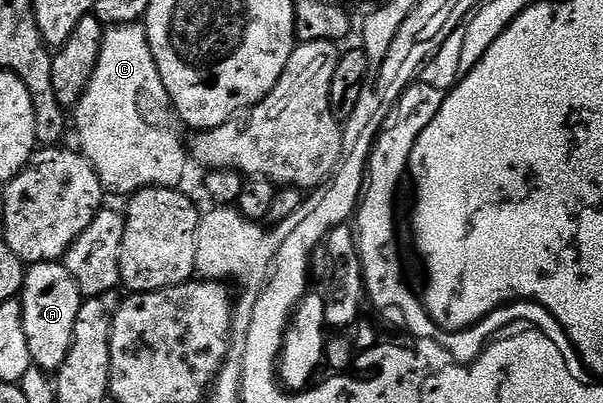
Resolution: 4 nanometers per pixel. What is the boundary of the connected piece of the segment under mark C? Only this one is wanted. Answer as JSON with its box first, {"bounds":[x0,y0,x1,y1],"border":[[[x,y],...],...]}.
{"bounds":[75,23,187,197],"border":[[[128,23],[127,25],[119,25],[118,27],[110,27],[105,32],[103,37],[103,43],[99,49],[99,61],[95,65],[95,71],[91,73],[91,81],[87,81],[87,89],[83,93],[83,97],[77,102],[75,108],[75,114],[77,114],[77,139],[79,144],[79,150],[84,155],[85,160],[88,161],[95,169],[95,173],[99,177],[102,187],[106,192],[112,193],[113,191],[117,195],[122,197],[128,197],[134,195],[137,191],[142,191],[148,187],[176,187],[180,188],[181,178],[185,175],[185,155],[187,159],[187,147],[181,144],[181,139],[172,131],[169,127],[160,127],[157,123],[152,123],[151,120],[145,116],[145,107],[141,102],[144,101],[145,95],[159,95],[159,97],[165,95],[165,86],[163,81],[159,77],[159,69],[155,65],[155,57],[151,53],[149,48],[149,38],[145,32],[144,26],[141,23]]]}

